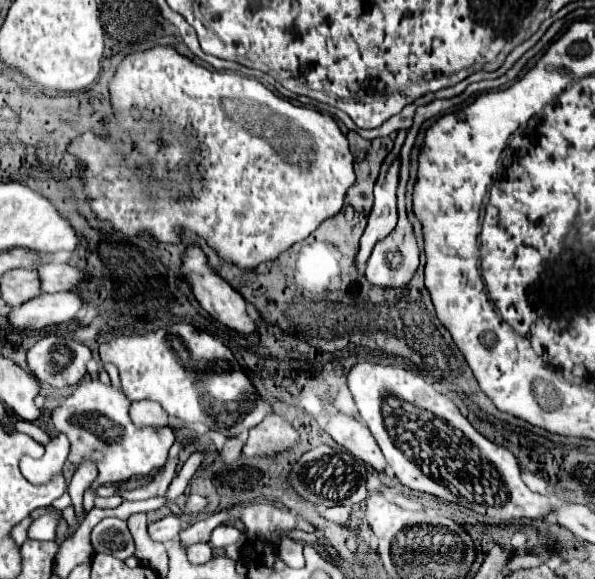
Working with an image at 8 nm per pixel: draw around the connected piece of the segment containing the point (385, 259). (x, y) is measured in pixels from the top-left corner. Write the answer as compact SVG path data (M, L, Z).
M565 18L555 21L536 45L530 49L530 52L524 54L524 56L518 60L518 64L516 64L512 70L508 70L502 78L496 78L496 80L482 80L482 82L470 84L460 96L454 96L454 98L450 98L450 100L434 100L434 102L430 102L430 104L418 108L418 112L416 112L416 116L414 116L414 124L412 124L412 128L408 130L406 142L404 142L404 146L402 146L402 156L400 156L400 158L402 158L402 168L400 168L400 184L398 184L398 224L396 224L396 228L394 228L386 238L382 238L382 242L378 242L378 244L374 246L372 256L370 256L368 262L366 262L366 278L368 278L372 284L376 284L376 286L402 286L402 284L410 282L412 274L416 272L416 268L418 268L418 264L420 264L420 248L418 248L418 242L416 242L414 226L412 226L412 222L408 220L408 214L406 214L406 184L408 184L408 176L410 176L410 152L412 152L412 146L414 146L414 140L416 140L416 136L418 136L420 126L422 126L426 120L438 116L440 110L448 110L448 108L452 108L452 106L464 102L464 98L470 98L472 94L478 94L478 92L484 92L484 90L496 90L496 88L500 88L500 86L504 86L504 84L508 84L508 82L514 82L514 80L518 78L520 70L526 66L526 62L546 48L546 45L549 45L551 41L558 36L558 33L564 29L566 21Z

